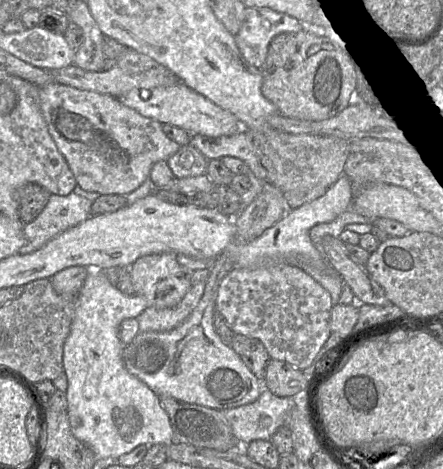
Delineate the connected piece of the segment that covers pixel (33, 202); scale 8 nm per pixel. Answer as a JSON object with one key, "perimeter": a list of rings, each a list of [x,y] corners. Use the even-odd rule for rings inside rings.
{"perimeter":[[[27,183],[16,191],[17,210],[22,223],[32,222],[46,207],[51,193],[44,187]]]}

